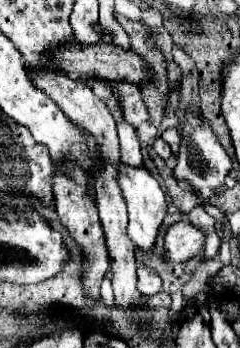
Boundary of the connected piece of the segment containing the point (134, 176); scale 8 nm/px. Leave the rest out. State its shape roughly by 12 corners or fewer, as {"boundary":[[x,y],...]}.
{"boundary":[[119,160],[117,184],[129,212],[127,236],[155,246],[167,212],[159,182]]}

